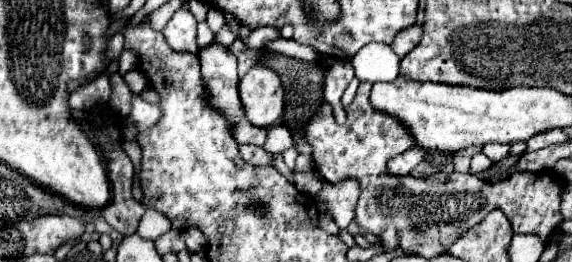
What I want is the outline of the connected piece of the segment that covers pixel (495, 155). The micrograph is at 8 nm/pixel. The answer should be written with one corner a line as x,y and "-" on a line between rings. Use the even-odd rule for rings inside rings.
490,144
490,152
484,152
484,154
486,154
490,160
500,162
502,158
508,156
508,150
510,150
508,144
504,144
504,146
500,146
500,144

